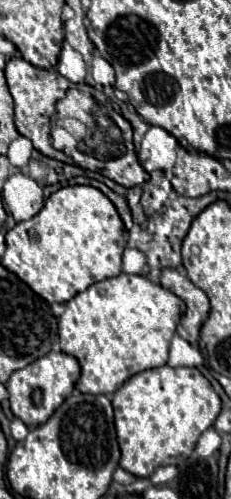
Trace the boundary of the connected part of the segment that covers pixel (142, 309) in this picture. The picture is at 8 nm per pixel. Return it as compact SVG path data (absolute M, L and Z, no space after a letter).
M121 273L117 277L93 283L87 291L77 293L71 301L65 303L65 313L59 317L59 345L61 351L73 355L81 365L81 377L77 381L77 389L81 393L115 393L127 379L133 375L155 369L167 363L167 351L171 337L175 333L183 301L161 287L159 283L149 281L143 275L127 275Z

